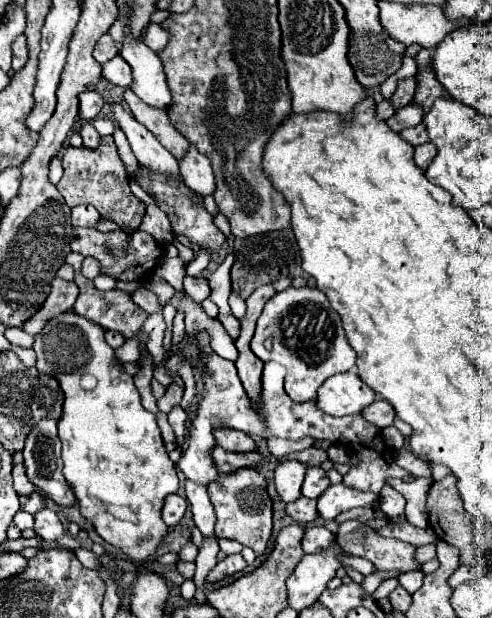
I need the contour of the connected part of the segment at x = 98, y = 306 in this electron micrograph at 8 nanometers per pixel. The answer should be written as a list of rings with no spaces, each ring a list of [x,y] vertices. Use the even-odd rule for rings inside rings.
[[[70,253],[70,255],[66,257],[66,263],[72,265],[72,267],[74,267],[74,273],[76,273],[74,283],[80,287],[80,295],[78,295],[78,299],[76,299],[76,303],[74,303],[74,311],[76,311],[78,315],[84,315],[84,317],[92,319],[94,323],[102,325],[104,329],[114,329],[114,331],[122,333],[126,339],[128,339],[128,337],[134,337],[134,335],[142,329],[142,323],[146,321],[148,313],[142,311],[142,309],[132,301],[132,295],[130,295],[128,291],[120,291],[120,289],[100,291],[100,289],[96,289],[96,287],[94,287],[94,281],[82,275],[82,271],[80,271],[82,261],[84,261],[84,257],[78,255],[78,253]]]

